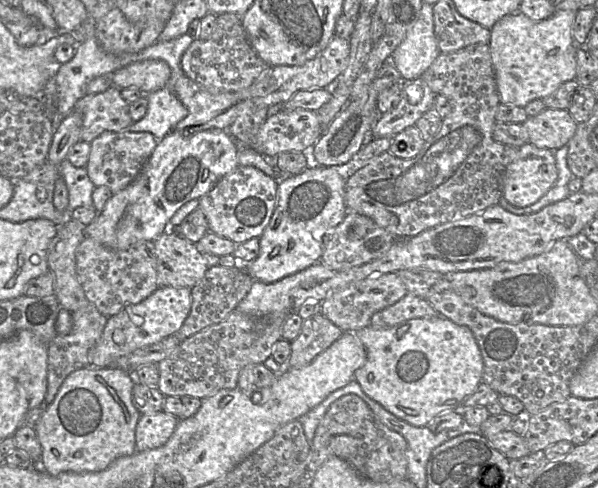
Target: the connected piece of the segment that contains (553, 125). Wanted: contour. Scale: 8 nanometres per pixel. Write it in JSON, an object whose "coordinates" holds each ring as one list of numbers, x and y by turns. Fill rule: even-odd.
{"coordinates":[[545,108,523,122,528,142,539,148,555,151,567,145,574,136,577,122,567,109]]}

